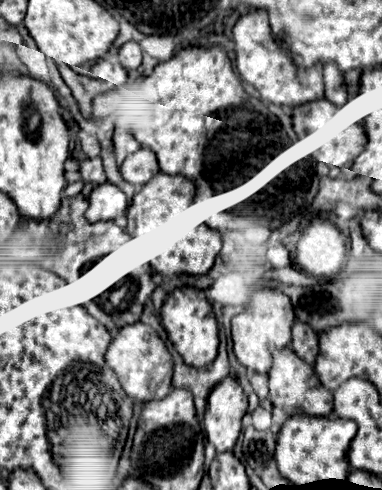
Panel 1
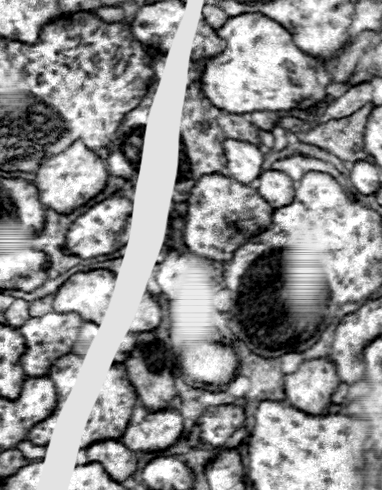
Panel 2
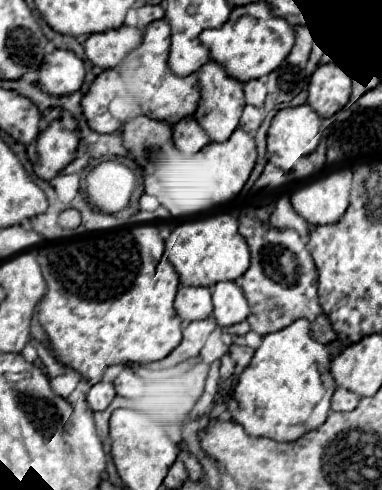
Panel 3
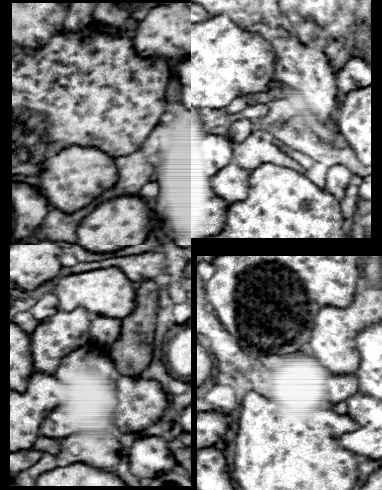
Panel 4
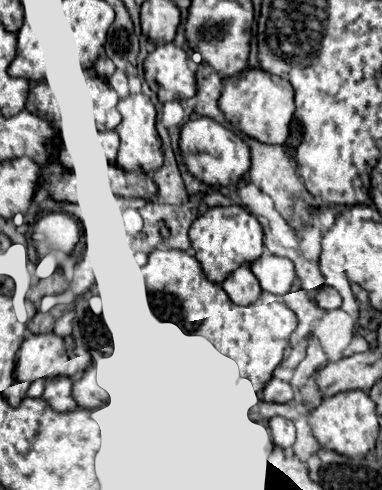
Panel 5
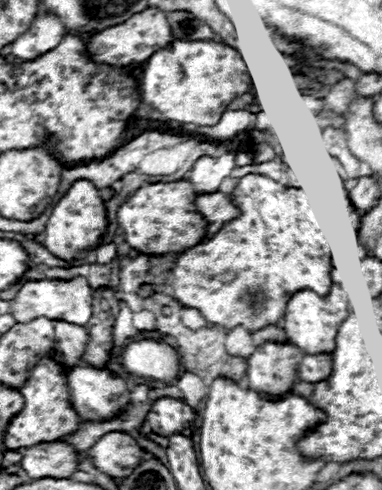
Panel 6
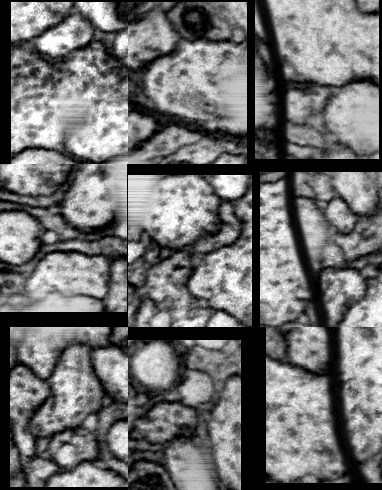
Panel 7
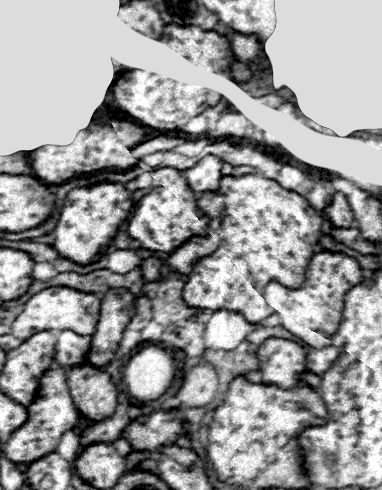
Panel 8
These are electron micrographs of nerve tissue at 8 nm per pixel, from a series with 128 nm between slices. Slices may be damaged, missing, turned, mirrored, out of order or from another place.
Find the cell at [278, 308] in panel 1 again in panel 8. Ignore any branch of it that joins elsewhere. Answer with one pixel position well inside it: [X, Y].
[55, 308]

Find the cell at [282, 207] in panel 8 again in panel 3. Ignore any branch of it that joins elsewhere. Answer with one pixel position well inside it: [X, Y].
[102, 313]

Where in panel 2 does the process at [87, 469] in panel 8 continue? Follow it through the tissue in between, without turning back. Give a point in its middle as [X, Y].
[163, 474]

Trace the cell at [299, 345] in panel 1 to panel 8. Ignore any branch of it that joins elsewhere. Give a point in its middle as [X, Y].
[72, 350]

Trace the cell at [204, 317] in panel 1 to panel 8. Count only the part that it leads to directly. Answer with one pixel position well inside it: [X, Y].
[91, 216]

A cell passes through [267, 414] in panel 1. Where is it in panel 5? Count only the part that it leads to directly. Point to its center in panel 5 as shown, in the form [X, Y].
[103, 66]

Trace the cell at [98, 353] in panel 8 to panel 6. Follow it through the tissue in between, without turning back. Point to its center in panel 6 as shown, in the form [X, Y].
[106, 308]

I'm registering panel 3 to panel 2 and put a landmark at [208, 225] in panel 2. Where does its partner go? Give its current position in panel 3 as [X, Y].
[211, 231]

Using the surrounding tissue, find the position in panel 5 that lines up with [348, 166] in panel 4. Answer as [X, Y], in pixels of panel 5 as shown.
[298, 401]

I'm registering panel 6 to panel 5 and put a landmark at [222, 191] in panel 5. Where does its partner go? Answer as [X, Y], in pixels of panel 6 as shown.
[115, 224]

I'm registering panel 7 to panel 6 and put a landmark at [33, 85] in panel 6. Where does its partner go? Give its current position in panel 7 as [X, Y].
[71, 78]

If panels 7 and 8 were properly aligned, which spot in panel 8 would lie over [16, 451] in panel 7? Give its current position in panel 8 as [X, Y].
[2, 476]

